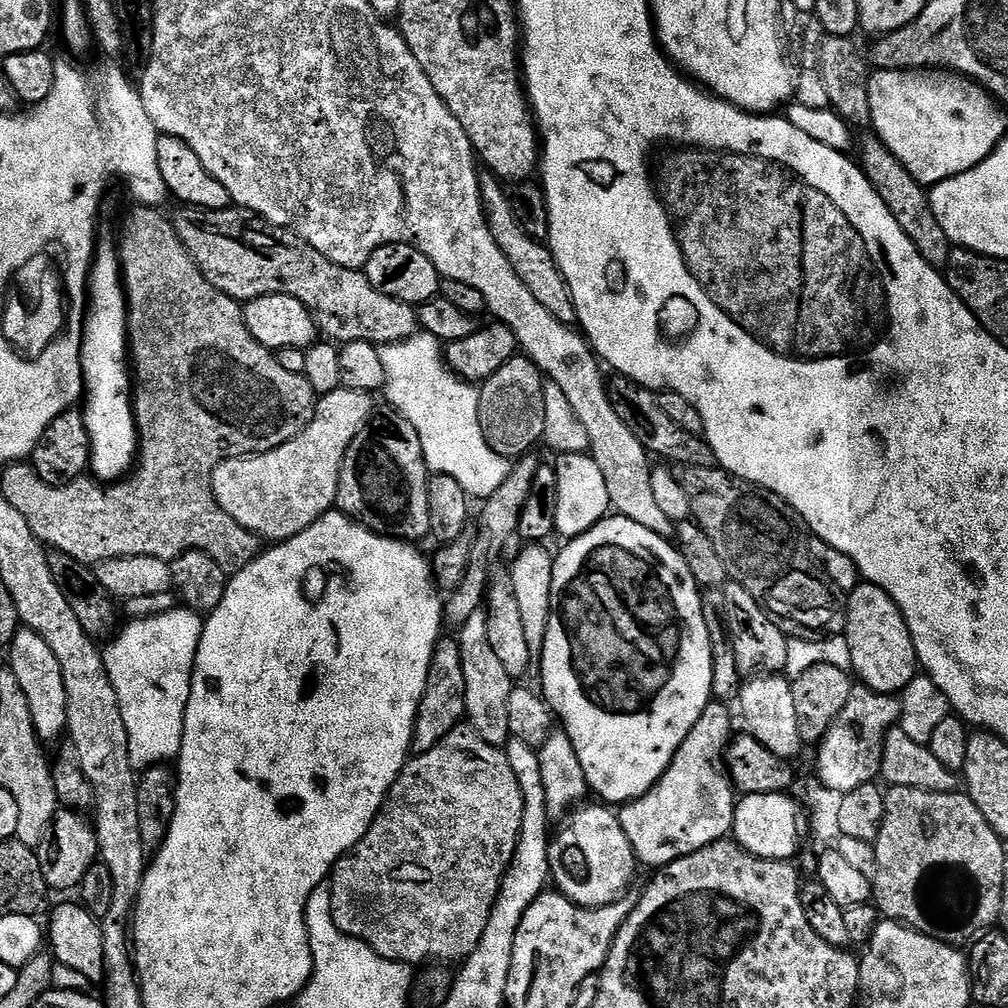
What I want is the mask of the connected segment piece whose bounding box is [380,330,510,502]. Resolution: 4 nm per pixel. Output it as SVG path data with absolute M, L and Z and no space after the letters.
M420 330L408 340L395 340L393 344L385 344L380 348L382 366L386 369L386 382L382 389L383 395L388 395L387 403L401 412L418 430L418 442L422 442L422 454L429 473L449 476L466 490L469 498L478 498L483 502L488 499L502 482L506 482L510 460L507 456L500 456L486 442L482 434L482 426L478 418L478 406L480 394L475 384L460 379L453 374L452 369L446 363L446 352L442 347L442 341L434 338L429 332Z

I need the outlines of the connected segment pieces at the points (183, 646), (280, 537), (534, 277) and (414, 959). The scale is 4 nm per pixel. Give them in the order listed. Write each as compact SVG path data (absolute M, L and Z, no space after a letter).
M180 606L171 612L163 612L145 620L134 620L125 625L125 628L123 625L115 633L111 641L113 644L108 649L106 647L103 649L102 655L106 674L114 686L114 694L118 694L122 722L126 722L126 738L130 742L130 762L137 770L164 766L175 761L182 752L186 706L190 698L192 671L202 638L204 620L201 613L194 612L187 606Z
M342 386L317 399L316 413L310 426L306 426L306 430L302 430L302 434L290 442L269 452L224 460L212 471L212 493L218 506L222 506L222 510L226 510L226 514L238 522L238 526L250 530L264 542L283 542L306 530L314 521L321 520L327 512L333 511L346 450L350 450L350 442L354 442L354 438L368 423L368 417L374 411L372 400L373 397L367 392Z
M491 174L481 175L480 201L490 234L494 234L494 242L498 242L498 246L502 250L502 254L506 254L510 266L514 266L514 274L518 274L518 278L522 278L526 290L530 290L530 294L534 294L534 299L542 306L546 306L546 310L550 310L550 314L554 314L554 318L558 318L558 322L575 325L577 323L576 307L572 301L568 283L564 281L564 276L552 257L551 248L547 243L530 238L526 234L526 230L522 230L522 226L518 226L518 218L514 218L514 210L510 210L505 185Z
M460 723L434 750L409 759L370 830L332 867L328 889L334 926L399 964L467 960L482 938L521 830L522 789L503 747L486 742L471 724Z

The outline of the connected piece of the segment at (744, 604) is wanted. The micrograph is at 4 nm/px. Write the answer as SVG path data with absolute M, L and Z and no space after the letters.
M729 582L724 585L722 591L726 594L726 618L730 626L730 638L734 642L734 654L738 658L738 670L741 677L751 678L757 674L783 673L786 666L786 650L789 642L785 629L783 627L780 629L776 625L779 623L769 615L764 605L757 602L754 594L750 594L750 590L746 590L741 584Z

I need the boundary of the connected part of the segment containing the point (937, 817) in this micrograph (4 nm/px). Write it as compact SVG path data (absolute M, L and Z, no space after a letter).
M917 788L887 789L884 821L876 843L878 870L871 877L874 903L881 917L907 924L943 944L964 946L989 931L1002 910L1005 841L982 818L982 810L963 791L931 792Z

